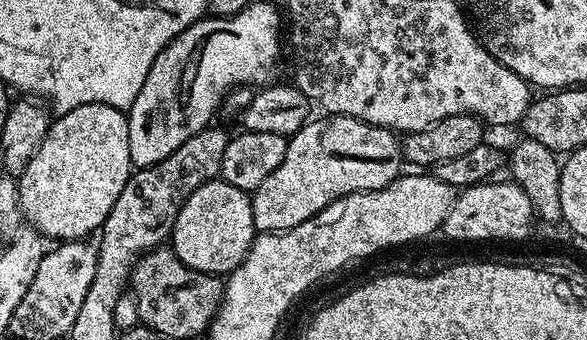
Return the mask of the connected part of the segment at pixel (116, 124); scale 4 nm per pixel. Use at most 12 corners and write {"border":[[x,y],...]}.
{"border":[[79,105],[17,179],[49,241],[105,223],[131,174],[129,120]]}

